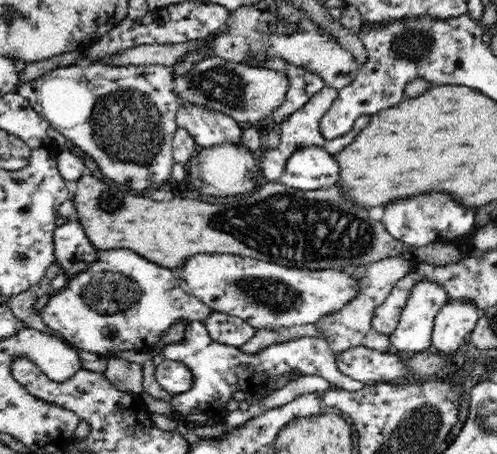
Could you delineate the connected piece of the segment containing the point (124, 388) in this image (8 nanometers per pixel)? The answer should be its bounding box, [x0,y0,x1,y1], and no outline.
[103,357,143,395]

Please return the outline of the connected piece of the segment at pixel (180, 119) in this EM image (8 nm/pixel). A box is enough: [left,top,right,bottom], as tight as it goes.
[176,104,243,148]

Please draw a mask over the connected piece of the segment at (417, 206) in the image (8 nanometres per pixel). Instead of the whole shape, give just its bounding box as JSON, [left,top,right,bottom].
[381,192,480,247]

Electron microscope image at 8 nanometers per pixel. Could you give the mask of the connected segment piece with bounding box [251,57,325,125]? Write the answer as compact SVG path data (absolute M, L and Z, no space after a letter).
M272 57L261 63L252 63L252 67L264 67L283 72L289 80L289 87L285 94L283 103L272 111L272 124L281 125L282 120L286 120L290 114L302 108L307 100L311 99L321 88L325 87L324 79L318 73L304 69L304 67L293 68L286 64L280 57Z

